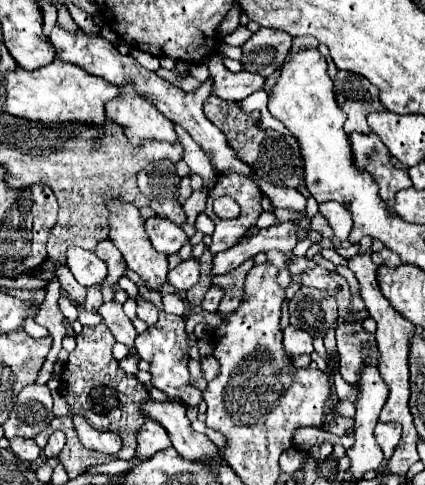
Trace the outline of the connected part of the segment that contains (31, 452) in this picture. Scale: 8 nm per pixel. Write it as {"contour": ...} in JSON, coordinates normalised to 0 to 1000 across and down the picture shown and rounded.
{"contour":[[[28,903],[24,907],[24,924],[28,932],[52,948],[52,953],[80,953],[94,944],[94,924],[80,907],[61,907],[61,903]]]}

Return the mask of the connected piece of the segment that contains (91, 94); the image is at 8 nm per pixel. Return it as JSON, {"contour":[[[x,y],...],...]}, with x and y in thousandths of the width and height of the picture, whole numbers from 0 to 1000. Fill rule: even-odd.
{"contour":[[[122,124],[122,132],[89,140],[89,144],[56,144],[38,140],[14,148],[9,165],[14,181],[14,210],[9,231],[80,247],[80,252],[216,252],[240,256],[249,243],[245,214],[278,198],[278,181],[254,173],[240,161],[212,157],[179,132],[151,124]]]}

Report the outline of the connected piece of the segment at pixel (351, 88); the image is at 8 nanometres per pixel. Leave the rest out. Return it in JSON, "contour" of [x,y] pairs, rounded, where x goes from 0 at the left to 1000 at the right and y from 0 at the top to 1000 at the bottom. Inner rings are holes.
{"contour":[[[800,144],[786,165],[786,186],[791,186],[795,219],[819,239],[809,252],[809,272],[871,276],[875,268],[861,252],[861,239],[866,239],[866,231],[899,227],[899,214],[889,202],[889,181],[847,153]]]}

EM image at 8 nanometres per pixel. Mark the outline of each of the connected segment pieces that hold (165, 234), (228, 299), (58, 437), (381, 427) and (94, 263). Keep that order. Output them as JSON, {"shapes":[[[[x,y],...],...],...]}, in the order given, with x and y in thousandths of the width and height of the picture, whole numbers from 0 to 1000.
{"shapes":[[[[376,445],[344,454],[344,478],[358,495],[358,507],[391,528],[414,524],[442,499],[442,491],[424,466],[405,462],[400,454],[386,454]]],[[[579,536],[551,561],[536,561],[536,565],[522,565],[522,569],[499,569],[499,590],[513,590],[513,594],[527,598],[527,610],[522,610],[522,623],[518,623],[518,635],[513,635],[518,643],[536,647],[551,635],[560,635],[560,627],[569,619],[569,598],[574,598],[574,573],[579,573],[579,561],[593,548],[598,548],[598,540]]],[[[127,887],[127,891],[118,895],[118,903],[113,903],[113,915],[104,920],[104,940],[108,940],[108,944],[132,944],[132,940],[146,932],[151,911],[155,911],[151,891]]],[[[889,866],[885,887],[880,887],[880,903],[885,903],[889,920],[899,924],[899,932],[904,932],[904,944],[908,944],[908,948],[922,940],[927,924],[936,920],[936,911],[941,911],[941,895],[946,895],[941,874]]],[[[169,507],[160,515],[160,553],[184,577],[184,586],[212,594],[226,586],[240,586],[245,573],[254,569],[249,540],[235,536],[221,520],[207,520],[198,511]]]]}

